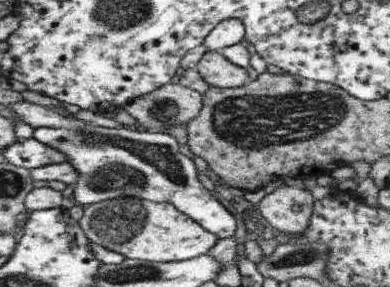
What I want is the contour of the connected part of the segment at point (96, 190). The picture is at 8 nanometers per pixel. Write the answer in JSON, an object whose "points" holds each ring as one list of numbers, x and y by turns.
{"points":[[87,124,78,130,40,127,34,130,33,137,62,151,77,170,79,179,67,192,81,207,129,195,157,203,171,203,221,240,237,233,237,219,209,189,203,187,193,158,183,155,179,141,167,132]]}

